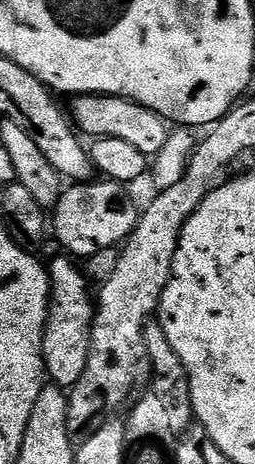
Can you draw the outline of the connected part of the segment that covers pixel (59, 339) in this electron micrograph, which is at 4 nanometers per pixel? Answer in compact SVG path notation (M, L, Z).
M64 258L68 260L56 260L50 264L50 307L48 309L48 322L44 325L44 366L46 369L46 376L49 381L52 380L56 384L61 384L64 390L71 389L72 385L78 382L78 378L82 378L82 370L86 370L86 362L90 358L90 342L92 341L92 318L94 315L94 296L88 293L88 286L90 280L78 267L77 261L72 258Z

